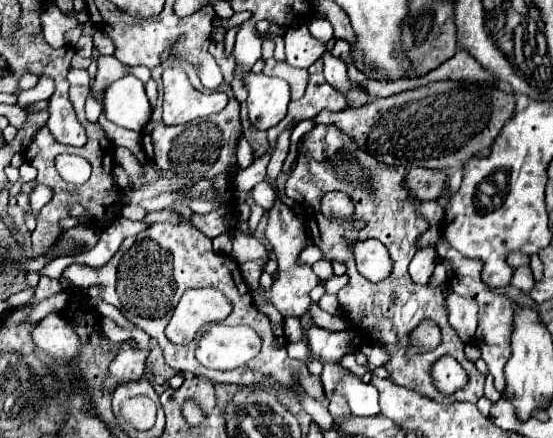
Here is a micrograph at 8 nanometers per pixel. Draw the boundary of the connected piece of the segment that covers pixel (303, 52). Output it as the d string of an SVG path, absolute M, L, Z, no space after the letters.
M307 25L291 27L285 33L285 63L291 67L307 69L313 65L325 51L325 43L311 37Z

